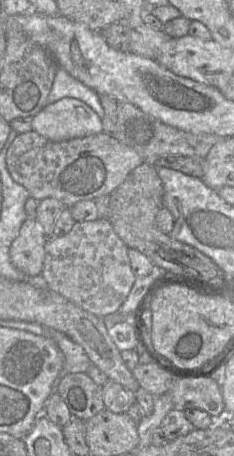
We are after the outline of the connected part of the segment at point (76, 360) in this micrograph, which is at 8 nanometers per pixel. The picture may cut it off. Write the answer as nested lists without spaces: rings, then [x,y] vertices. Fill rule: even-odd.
[[[40,325],[44,333],[24,330],[39,336],[53,339],[64,355],[64,373],[85,373],[92,365],[84,349],[73,342],[67,335],[57,330]]]

